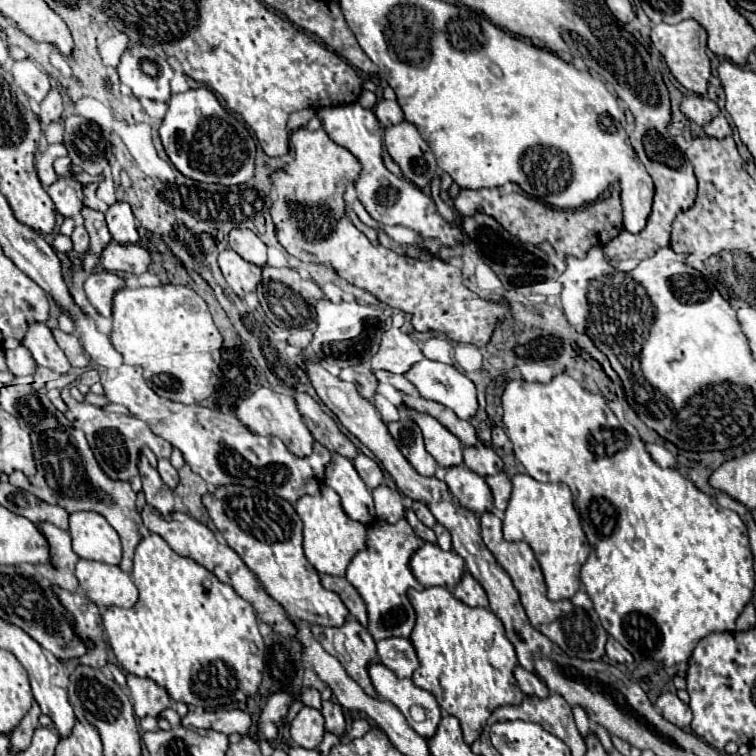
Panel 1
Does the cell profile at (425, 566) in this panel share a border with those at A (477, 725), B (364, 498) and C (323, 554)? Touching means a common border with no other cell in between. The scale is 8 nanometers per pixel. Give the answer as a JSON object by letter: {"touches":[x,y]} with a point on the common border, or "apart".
{"A":{"touches":[438,585]},"B":"apart","C":"apart"}

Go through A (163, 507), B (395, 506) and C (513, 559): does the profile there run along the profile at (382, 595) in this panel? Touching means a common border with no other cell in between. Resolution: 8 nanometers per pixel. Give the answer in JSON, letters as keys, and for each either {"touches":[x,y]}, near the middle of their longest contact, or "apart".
{"A":"apart","B":{"touches":[389,522]},"C":"apart"}

